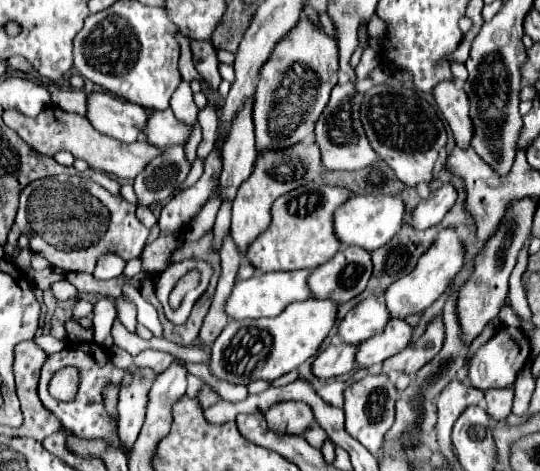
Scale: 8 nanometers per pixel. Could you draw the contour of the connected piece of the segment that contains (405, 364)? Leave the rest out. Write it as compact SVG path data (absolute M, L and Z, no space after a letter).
M436 315L426 331L422 333L422 337L408 345L404 351L400 351L398 355L390 357L384 363L384 371L382 373L390 373L390 371L406 371L406 373L416 373L420 367L424 367L434 355L438 355L438 351L442 349L442 341L444 341L444 323L442 317Z

